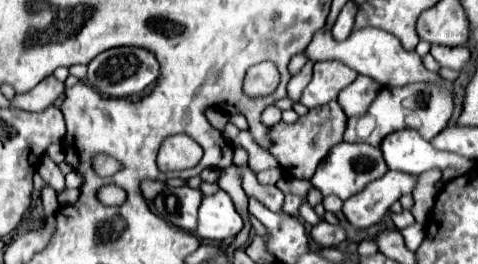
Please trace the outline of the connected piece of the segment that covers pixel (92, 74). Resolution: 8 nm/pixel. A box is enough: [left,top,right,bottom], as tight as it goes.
[88,48,160,98]

